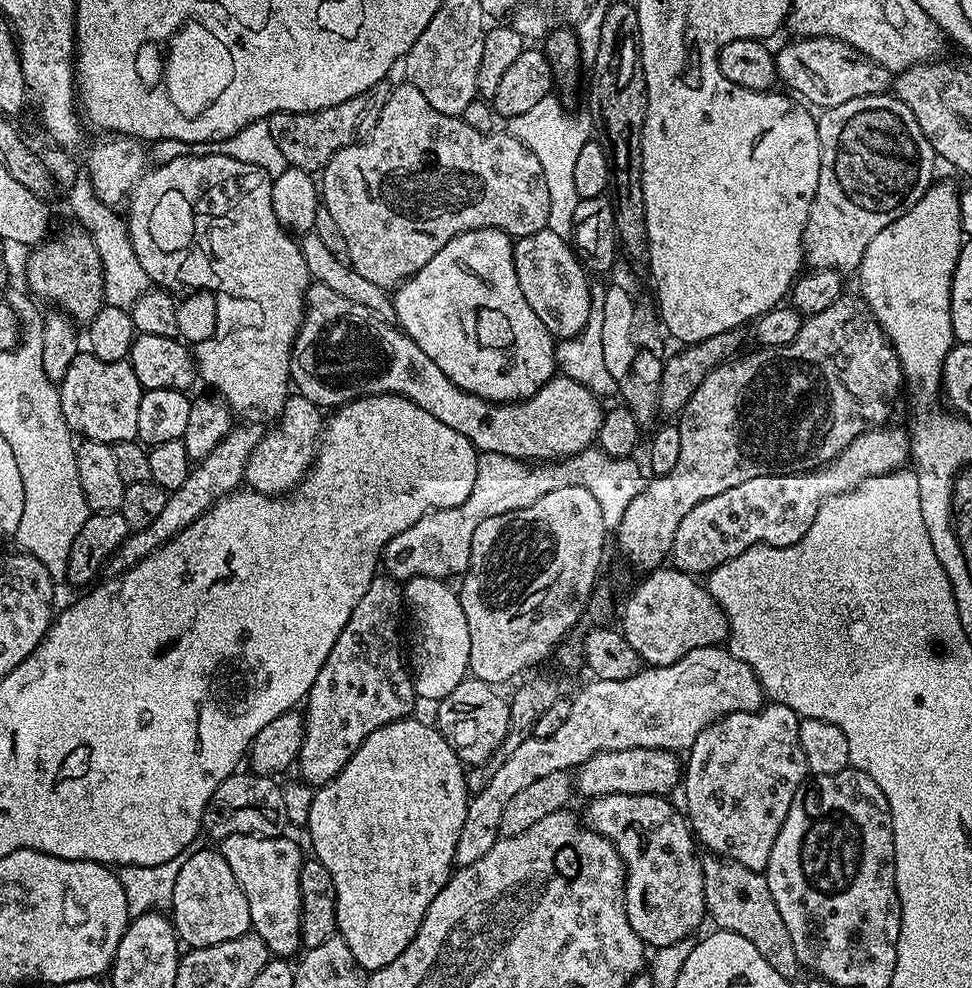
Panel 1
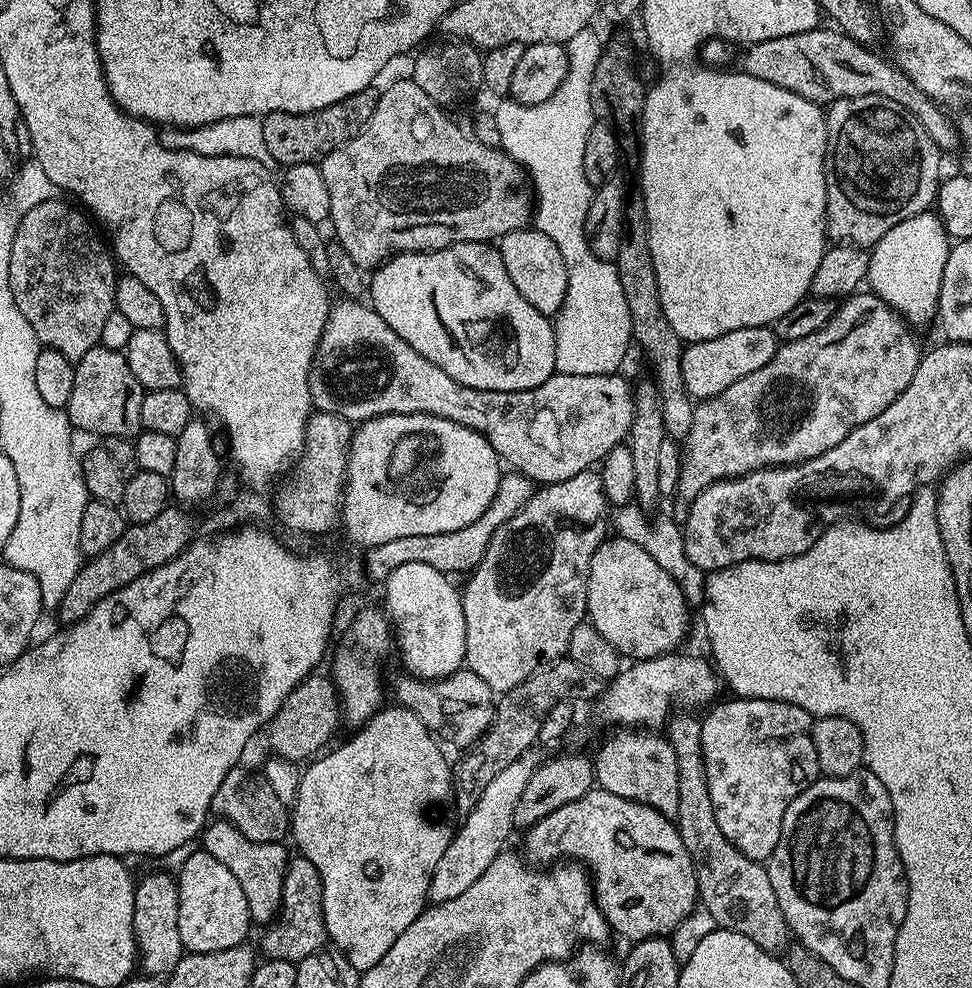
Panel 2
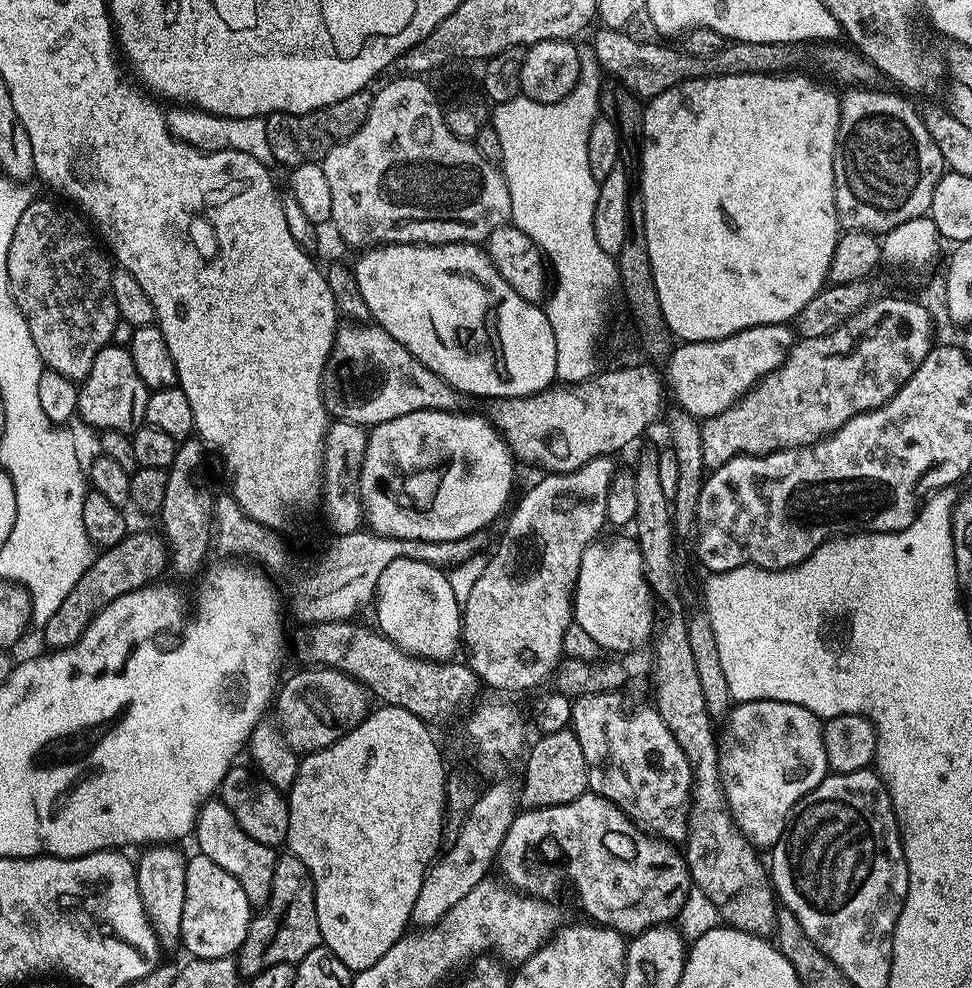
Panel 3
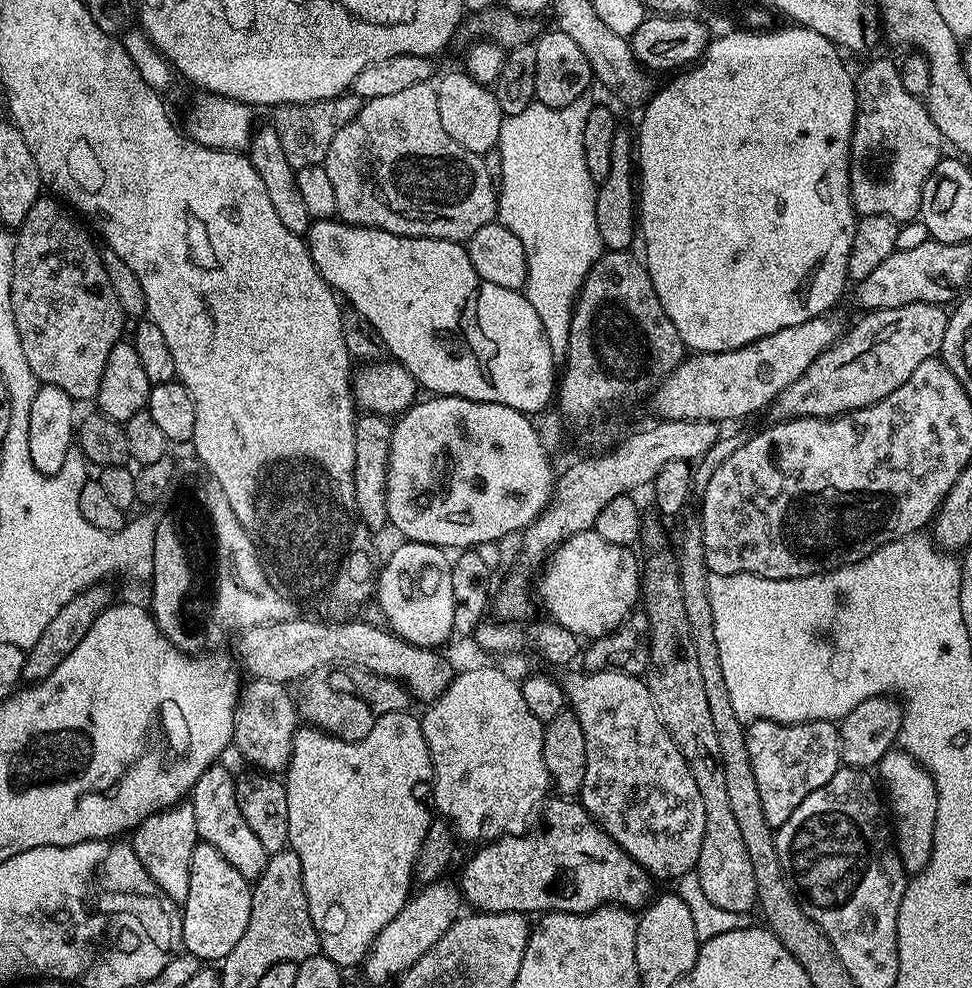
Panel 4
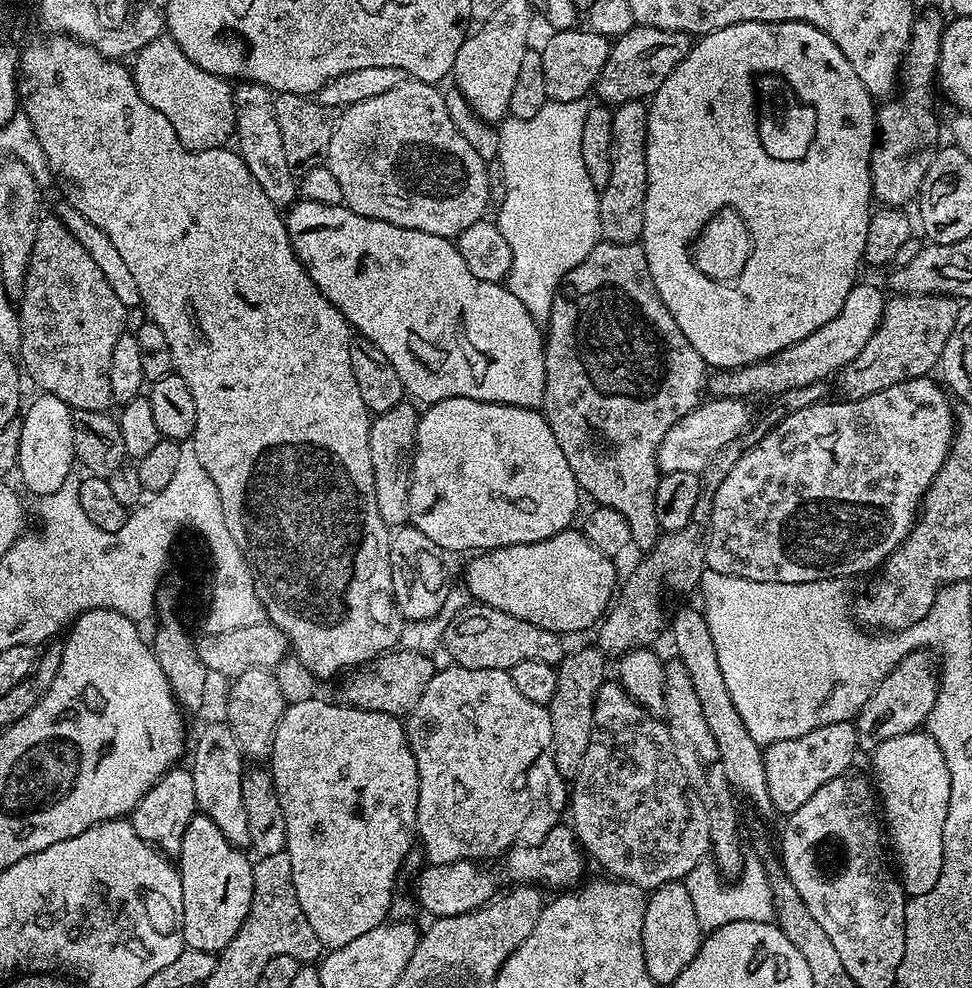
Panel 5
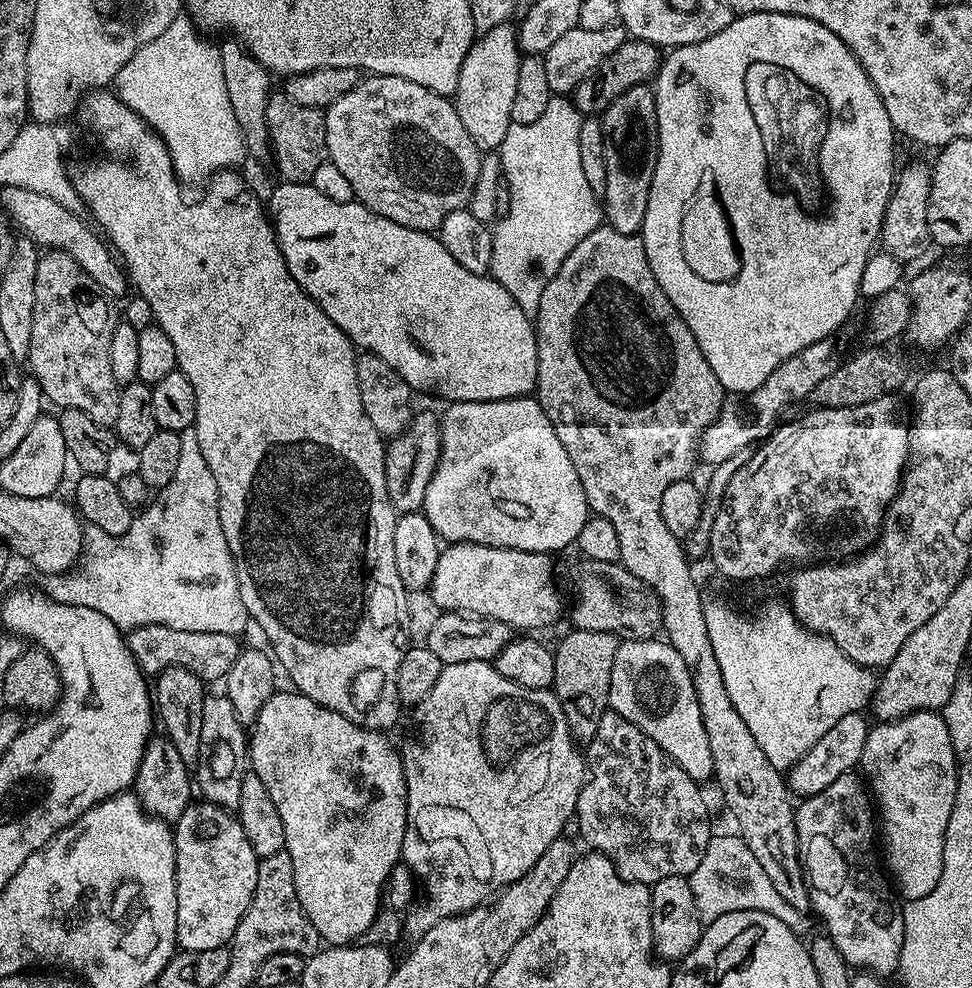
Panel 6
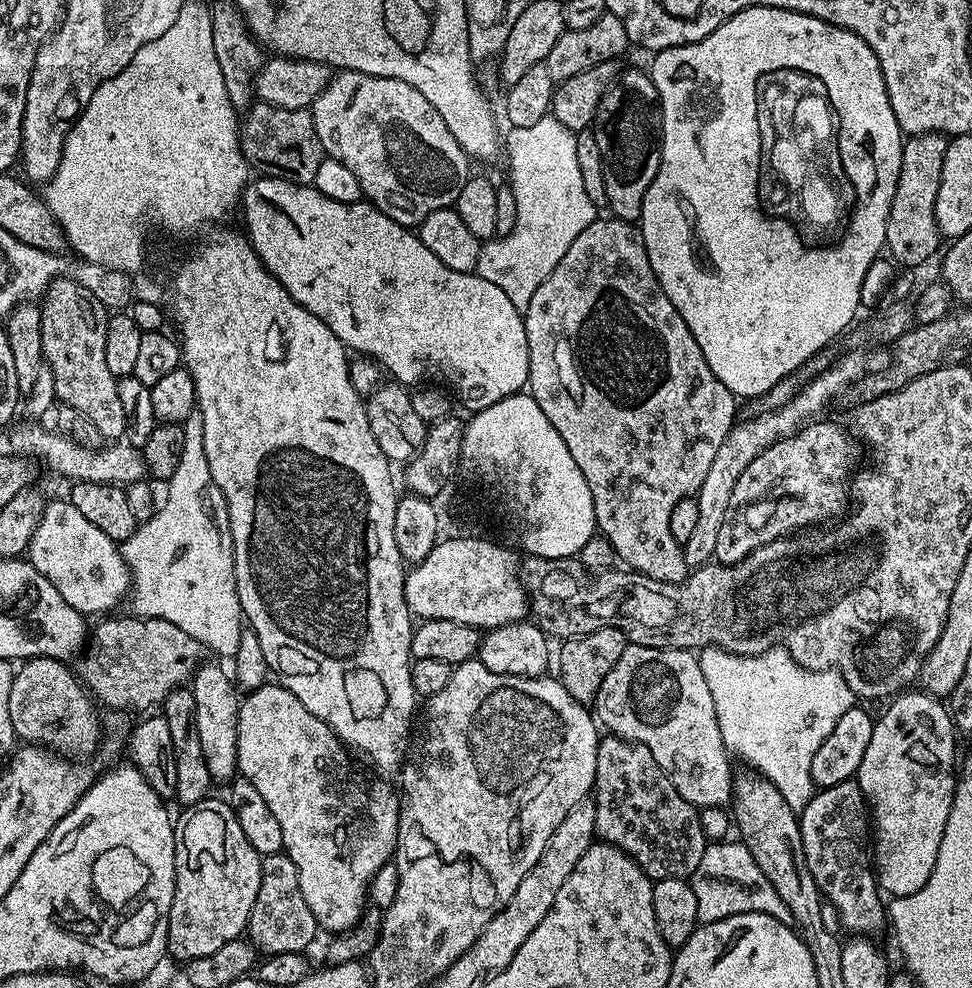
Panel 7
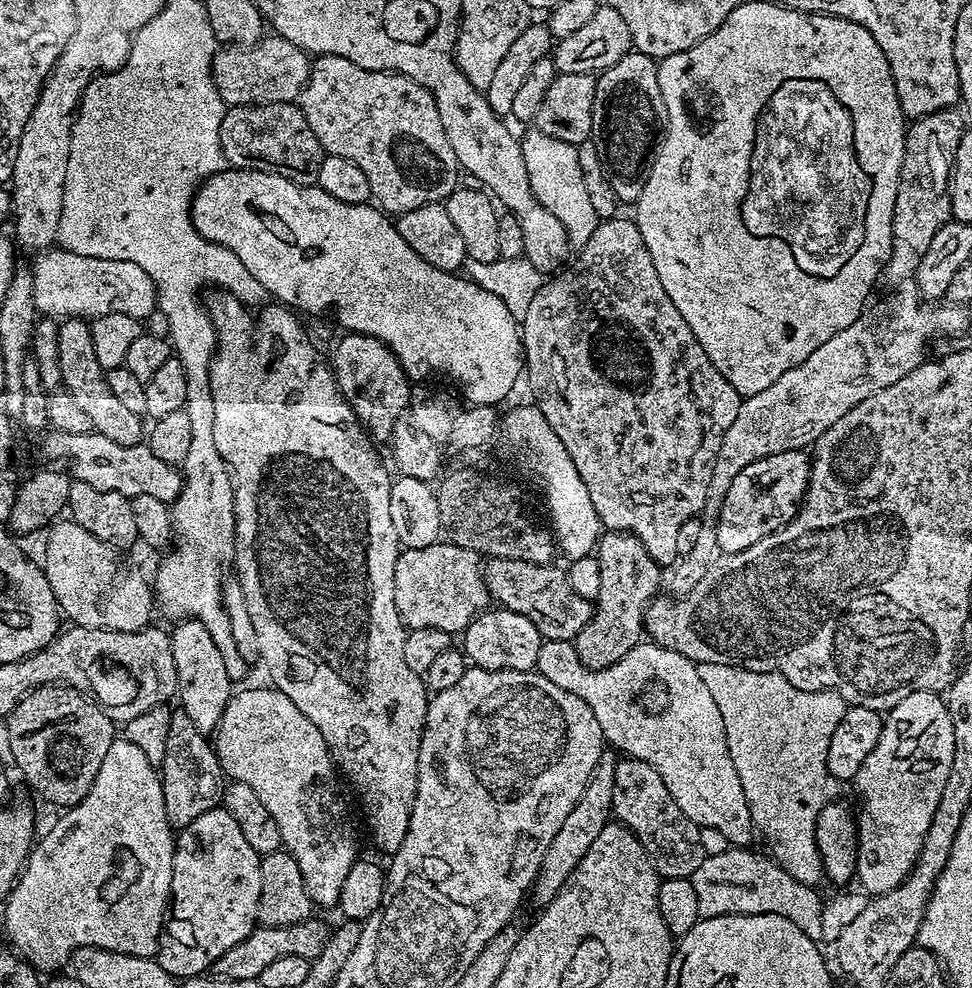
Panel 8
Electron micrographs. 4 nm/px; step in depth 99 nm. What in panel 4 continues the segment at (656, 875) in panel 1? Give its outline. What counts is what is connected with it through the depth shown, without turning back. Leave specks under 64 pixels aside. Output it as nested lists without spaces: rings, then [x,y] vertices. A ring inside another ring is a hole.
[[[555,798],[549,799],[543,805],[544,811],[544,832],[540,832],[537,836],[512,836],[516,834],[505,834],[491,842],[485,843],[468,861],[464,864],[464,869],[460,872],[460,880],[458,879],[458,891],[465,901],[468,900],[473,904],[473,909],[479,910],[481,913],[486,912],[523,912],[525,914],[543,914],[546,912],[592,912],[595,908],[605,906],[619,906],[629,910],[640,910],[645,907],[653,899],[654,891],[652,892],[653,877],[649,875],[643,866],[638,861],[635,861],[630,854],[619,848],[608,835],[606,835],[597,824],[592,823],[592,816],[572,798]]]

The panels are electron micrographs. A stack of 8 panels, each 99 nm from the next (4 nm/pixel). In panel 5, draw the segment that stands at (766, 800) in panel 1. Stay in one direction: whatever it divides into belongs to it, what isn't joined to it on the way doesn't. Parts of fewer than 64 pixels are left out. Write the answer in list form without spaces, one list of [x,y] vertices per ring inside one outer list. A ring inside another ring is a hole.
[[[836,720],[826,726],[802,734],[802,738],[775,740],[763,749],[766,766],[766,788],[775,811],[790,814],[807,802],[817,790],[822,790],[826,782],[845,775],[858,757],[855,723]]]

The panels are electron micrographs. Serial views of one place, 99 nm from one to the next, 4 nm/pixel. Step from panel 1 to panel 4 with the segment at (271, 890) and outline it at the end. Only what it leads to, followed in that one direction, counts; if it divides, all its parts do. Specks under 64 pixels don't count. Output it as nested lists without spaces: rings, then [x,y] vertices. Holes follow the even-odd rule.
[[[217,762],[198,778],[198,782],[192,787],[190,803],[194,810],[194,822],[196,823],[196,835],[203,843],[214,846],[242,878],[254,882],[266,870],[269,852],[262,842],[258,842],[254,830],[246,826],[246,818],[242,818],[242,810],[238,810],[236,801],[236,782],[233,773],[228,773],[223,768],[223,763]]]

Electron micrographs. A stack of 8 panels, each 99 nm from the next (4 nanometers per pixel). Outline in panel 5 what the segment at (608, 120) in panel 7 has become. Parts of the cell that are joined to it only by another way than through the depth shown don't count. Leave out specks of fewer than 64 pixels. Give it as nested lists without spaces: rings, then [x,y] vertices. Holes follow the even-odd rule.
[[[628,100],[612,114],[610,142],[610,182],[599,189],[600,235],[619,244],[635,244],[644,235],[646,214],[646,138],[648,137],[648,104]]]

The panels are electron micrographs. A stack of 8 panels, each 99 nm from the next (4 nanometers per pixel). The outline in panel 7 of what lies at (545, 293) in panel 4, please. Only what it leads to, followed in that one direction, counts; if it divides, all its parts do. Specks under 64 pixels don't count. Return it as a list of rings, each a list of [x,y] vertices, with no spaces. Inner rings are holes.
[[[549,114],[534,126],[512,128],[506,136],[506,156],[508,152],[508,172],[512,175],[510,185],[518,206],[517,221],[514,228],[505,236],[485,239],[480,245],[478,254],[477,276],[486,278],[493,286],[505,292],[506,298],[514,302],[514,306],[523,314],[530,306],[530,298],[534,298],[534,290],[546,282],[546,278],[562,262],[562,254],[570,250],[570,242],[586,230],[598,219],[598,210],[590,197],[586,195],[586,186],[582,186],[582,170],[578,170],[578,146],[576,133],[570,131],[562,122],[558,122]]]

